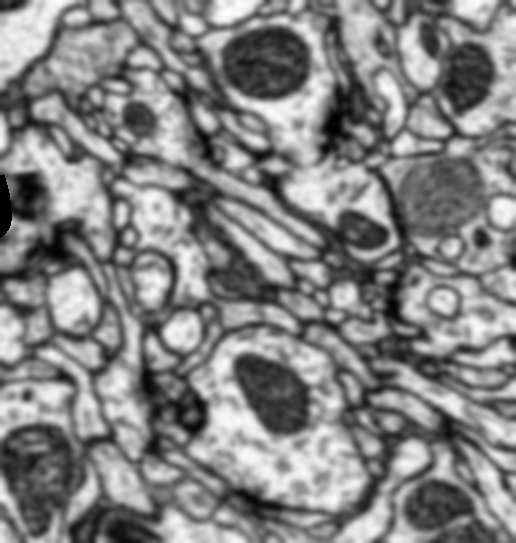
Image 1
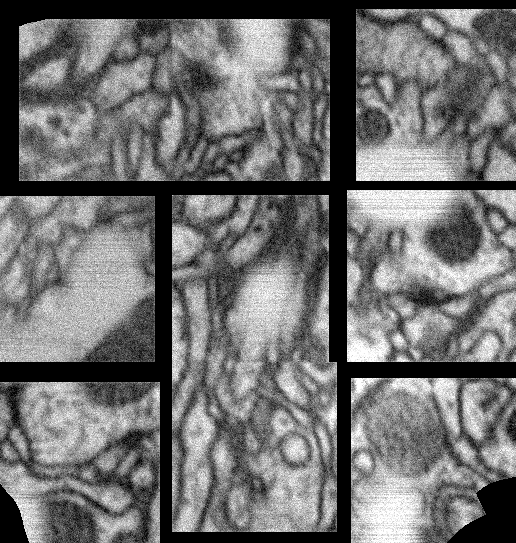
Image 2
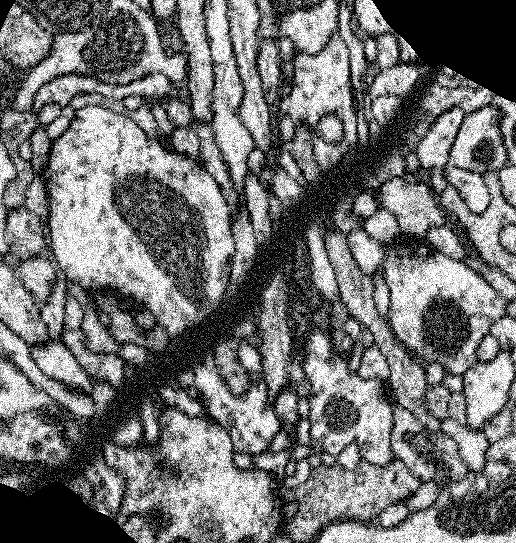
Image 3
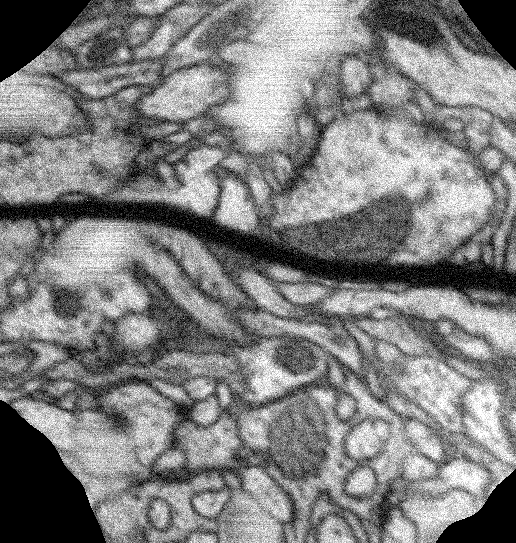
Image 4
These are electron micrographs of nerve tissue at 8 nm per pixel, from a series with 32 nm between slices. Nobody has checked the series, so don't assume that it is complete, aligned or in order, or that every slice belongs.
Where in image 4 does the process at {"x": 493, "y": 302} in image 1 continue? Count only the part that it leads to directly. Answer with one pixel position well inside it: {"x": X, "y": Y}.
{"x": 431, "y": 385}

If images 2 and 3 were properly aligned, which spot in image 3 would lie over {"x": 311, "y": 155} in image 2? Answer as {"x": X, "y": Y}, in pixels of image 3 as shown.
{"x": 296, "y": 388}

